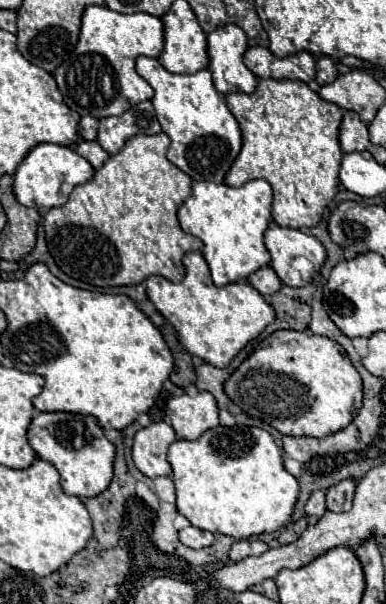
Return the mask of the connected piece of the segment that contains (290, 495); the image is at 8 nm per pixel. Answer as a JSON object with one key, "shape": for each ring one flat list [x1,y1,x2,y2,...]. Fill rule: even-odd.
{"shape":[[217,426,197,440,175,440,167,460,173,468,177,510,195,526,237,540,275,532,289,524,299,482,283,466,283,450,263,428]]}

